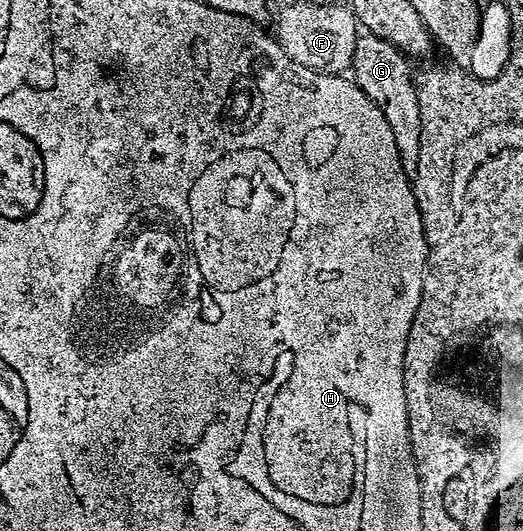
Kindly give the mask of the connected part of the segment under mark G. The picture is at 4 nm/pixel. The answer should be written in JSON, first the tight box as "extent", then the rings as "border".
{"extent":[350,33,421,169],"border":[[[370,33],[360,34],[359,40],[357,41],[357,45],[353,49],[353,61],[351,62],[351,70],[350,74],[353,76],[355,84],[361,88],[363,92],[365,92],[373,102],[381,109],[381,113],[385,113],[385,119],[389,121],[389,127],[393,129],[393,139],[397,141],[397,149],[399,150],[399,156],[403,161],[404,168],[411,169],[414,168],[415,162],[419,157],[419,146],[421,145],[421,105],[417,101],[417,83],[413,78],[413,71],[411,75],[411,63],[412,60],[408,58],[408,56],[404,55],[402,51],[398,51],[393,44],[389,41],[382,39],[381,37],[377,37],[376,35],[372,35]]]}

